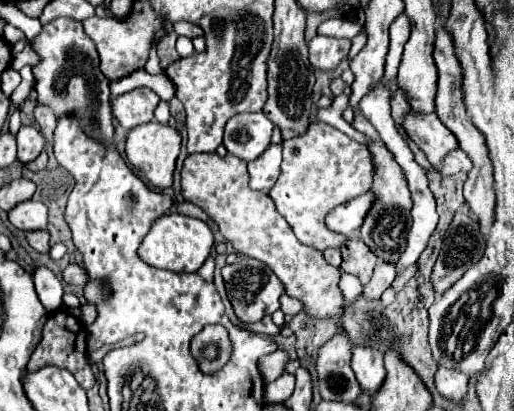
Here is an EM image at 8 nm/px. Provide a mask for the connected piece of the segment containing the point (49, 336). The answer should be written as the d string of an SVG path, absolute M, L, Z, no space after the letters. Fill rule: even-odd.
M53 312L43 328L43 338L41 338L37 350L33 352L27 368L29 370L39 370L43 366L65 368L75 376L75 380L79 384L83 384L85 390L89 390L95 384L95 376L91 372L91 366L87 364L85 352L87 352L87 328L81 322L77 322L69 312Z

